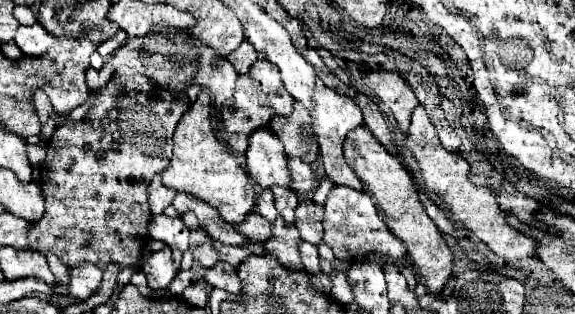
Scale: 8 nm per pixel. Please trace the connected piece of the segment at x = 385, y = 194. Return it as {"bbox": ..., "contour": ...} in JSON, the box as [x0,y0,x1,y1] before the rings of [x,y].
{"bbox":[344,127,454,295],"contour":[[[368,127],[354,129],[346,135],[344,155],[346,155],[348,165],[352,165],[352,169],[364,183],[364,191],[372,197],[376,209],[382,213],[382,219],[386,221],[388,229],[396,233],[396,237],[408,245],[408,257],[412,257],[416,271],[420,267],[420,277],[422,281],[426,281],[426,287],[430,289],[430,293],[438,295],[452,275],[454,255],[450,247],[446,245],[442,233],[434,225],[434,221],[426,215],[410,173],[396,161],[396,157],[392,157],[378,143],[378,139],[370,133]]]}

